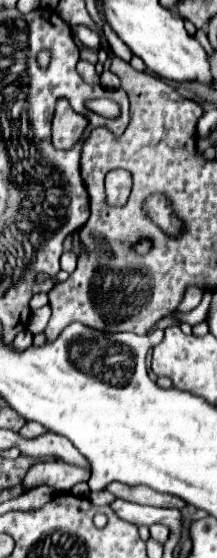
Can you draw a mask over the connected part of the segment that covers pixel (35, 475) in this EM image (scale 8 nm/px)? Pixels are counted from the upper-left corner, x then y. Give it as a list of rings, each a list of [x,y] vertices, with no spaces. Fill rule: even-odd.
[[[60,460],[40,462],[32,466],[24,478],[24,490],[32,490],[38,486],[50,486],[54,490],[70,490],[74,484],[90,478],[88,470],[82,470],[72,464],[64,464]]]

